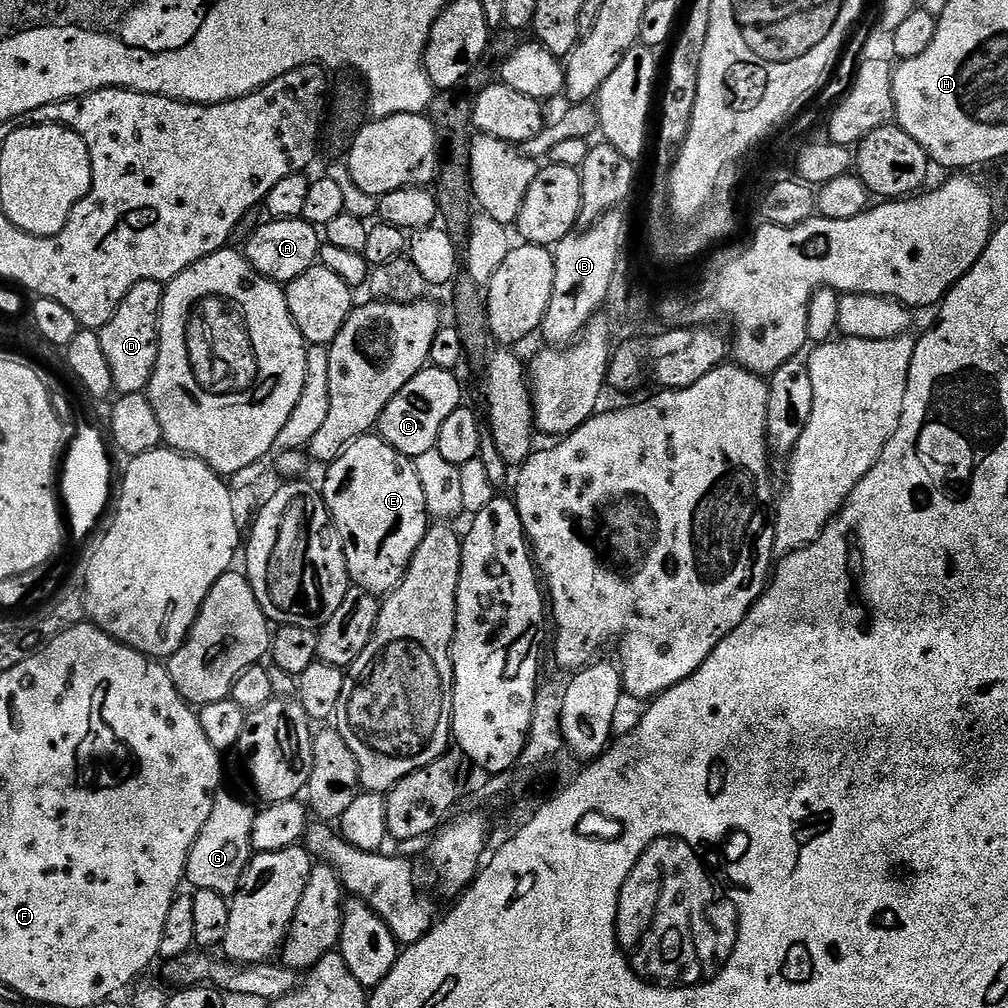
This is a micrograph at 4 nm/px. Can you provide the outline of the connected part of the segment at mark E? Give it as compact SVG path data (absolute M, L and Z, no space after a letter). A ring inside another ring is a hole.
M379 434L360 436L345 448L334 463L327 465L322 483L324 504L332 513L332 524L346 554L348 579L353 585L373 594L394 591L406 574L422 538L428 533L430 517L426 498L422 494L422 482L414 470L412 460L390 446Z

